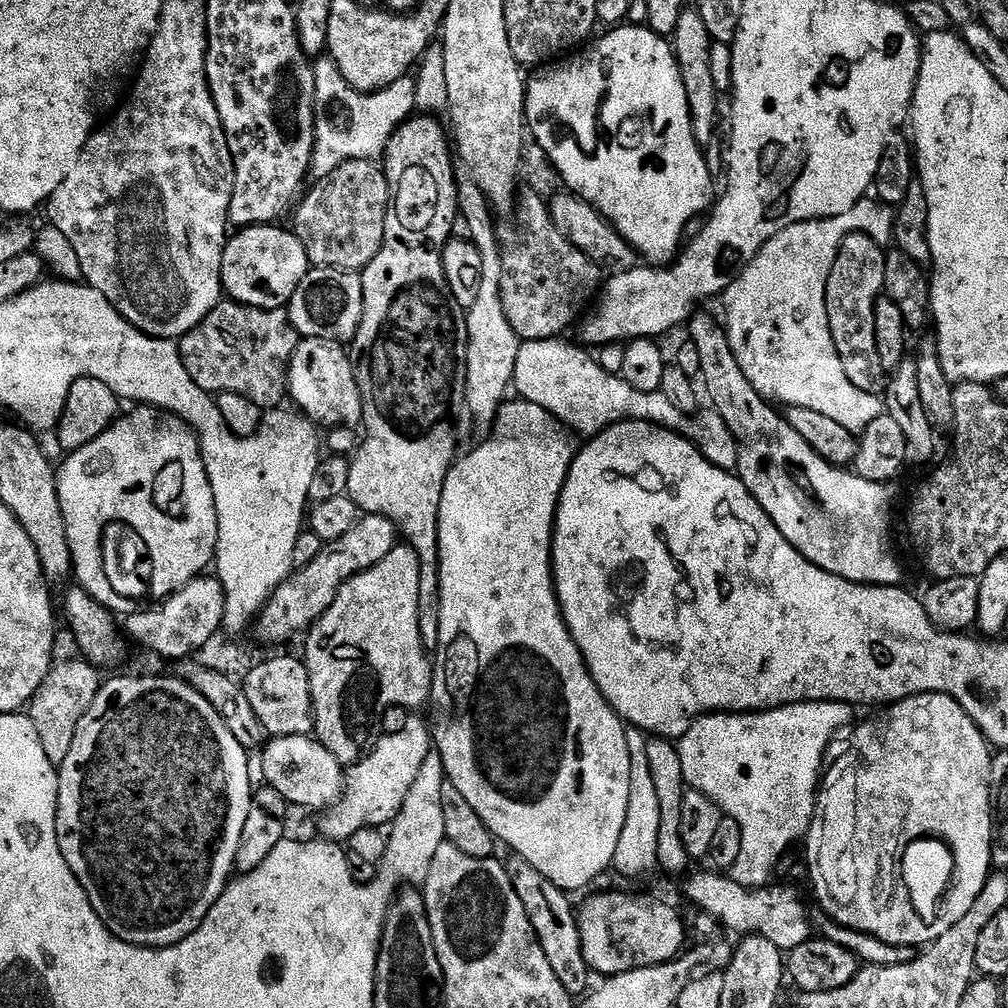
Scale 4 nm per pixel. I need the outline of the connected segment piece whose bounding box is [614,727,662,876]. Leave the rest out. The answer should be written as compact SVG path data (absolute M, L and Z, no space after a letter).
M629 727L626 746L630 746L630 806L626 806L626 826L618 838L615 871L624 876L644 876L657 867L658 826L662 823L662 810L658 807L658 794L654 791L654 778L650 774L650 761L646 758L649 737L638 728Z

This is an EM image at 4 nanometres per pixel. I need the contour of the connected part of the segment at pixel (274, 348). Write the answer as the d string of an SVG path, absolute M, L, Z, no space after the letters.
M222 300L178 343L183 365L202 390L213 394L241 394L262 410L271 410L281 407L287 399L287 368L299 341L285 307L262 310Z

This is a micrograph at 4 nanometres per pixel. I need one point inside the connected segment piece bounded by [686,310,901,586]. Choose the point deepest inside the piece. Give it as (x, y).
(842, 522)

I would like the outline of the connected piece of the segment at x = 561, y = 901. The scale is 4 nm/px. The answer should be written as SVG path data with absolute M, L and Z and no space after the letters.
M512 858L512 861L507 861L506 867L510 882L514 886L514 894L522 898L522 906L526 906L526 918L530 918L530 926L534 926L534 934L542 946L542 951L546 953L558 982L562 982L562 987L573 998L583 997L589 991L588 983L594 976L582 954L582 940L576 922L578 912L574 904L572 908L571 902L568 901L571 900L569 893L554 886L554 882L546 878L546 874L538 874L538 870L530 866L530 862Z

